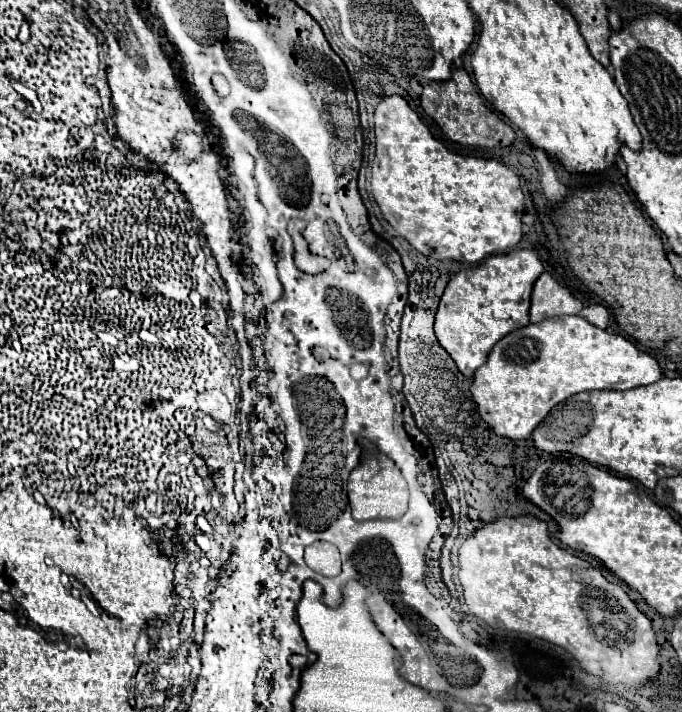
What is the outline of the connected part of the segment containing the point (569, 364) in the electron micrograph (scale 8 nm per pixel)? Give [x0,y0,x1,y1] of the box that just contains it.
[470,316,662,440]

